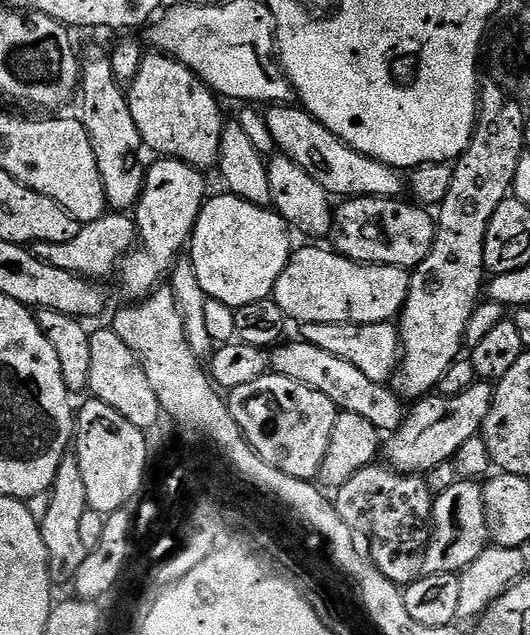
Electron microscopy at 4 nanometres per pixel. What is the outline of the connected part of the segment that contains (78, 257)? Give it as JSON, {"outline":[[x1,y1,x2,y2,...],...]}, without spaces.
{"outline":[[109,211,102,218,98,218,94,222,81,226,78,235,70,238,70,242,50,242,49,244,31,245,30,251,34,253,42,262,46,262,50,266,58,266,58,270,66,270,72,272,75,276,85,277,93,282,103,281,103,276,108,276,117,271,118,265,129,252,132,251,137,243,138,233,136,230,135,219,131,215,122,212]]}

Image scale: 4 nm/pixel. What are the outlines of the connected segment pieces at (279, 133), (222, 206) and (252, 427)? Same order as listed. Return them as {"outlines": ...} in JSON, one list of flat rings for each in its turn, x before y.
{"outlines":[[[272,106,267,109,266,117,270,134,274,138,277,149,283,155,292,159,295,164,302,166,318,186,322,186,333,197,355,198,358,196,383,196,396,198,405,191,404,180,397,169,389,164,378,162,369,156,363,156,346,142,342,142,322,122,318,122,303,107,288,108,292,106]],[[229,192,214,196,205,201,190,241,190,259,199,285,207,299,226,302,226,306,235,309,269,299,275,293,278,278,294,251,294,243,289,237,291,229,274,210,258,207]],[[266,374,246,386,231,389,226,399,230,414,240,427,240,435,248,439,248,445,262,458,262,462,282,470,282,474,290,474,290,478,315,481,319,477,322,458,326,458,326,446,330,446,330,434,334,430,338,411,326,394,318,394,318,390,302,386,302,382,290,382,290,378]]]}

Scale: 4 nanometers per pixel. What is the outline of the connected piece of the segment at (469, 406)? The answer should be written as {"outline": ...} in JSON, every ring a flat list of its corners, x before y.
{"outline":[[477,382,457,396,429,394,413,403,410,415,397,432,391,433,386,444,387,463,397,472,426,474,438,466,449,463,467,440,474,438,484,427,486,414,490,414,493,385]]}

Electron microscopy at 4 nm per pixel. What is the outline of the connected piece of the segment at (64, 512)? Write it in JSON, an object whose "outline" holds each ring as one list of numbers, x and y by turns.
{"outline":[[69,454,62,458,48,497,50,498,50,506,46,510,46,518,42,518,38,522,42,542,46,546,48,577,52,579,53,585,71,585,75,581,82,562,88,557,86,546,82,546,79,528,82,523,82,514,86,514,90,510,86,498,86,485,82,479,82,469,78,467,75,455]]}

